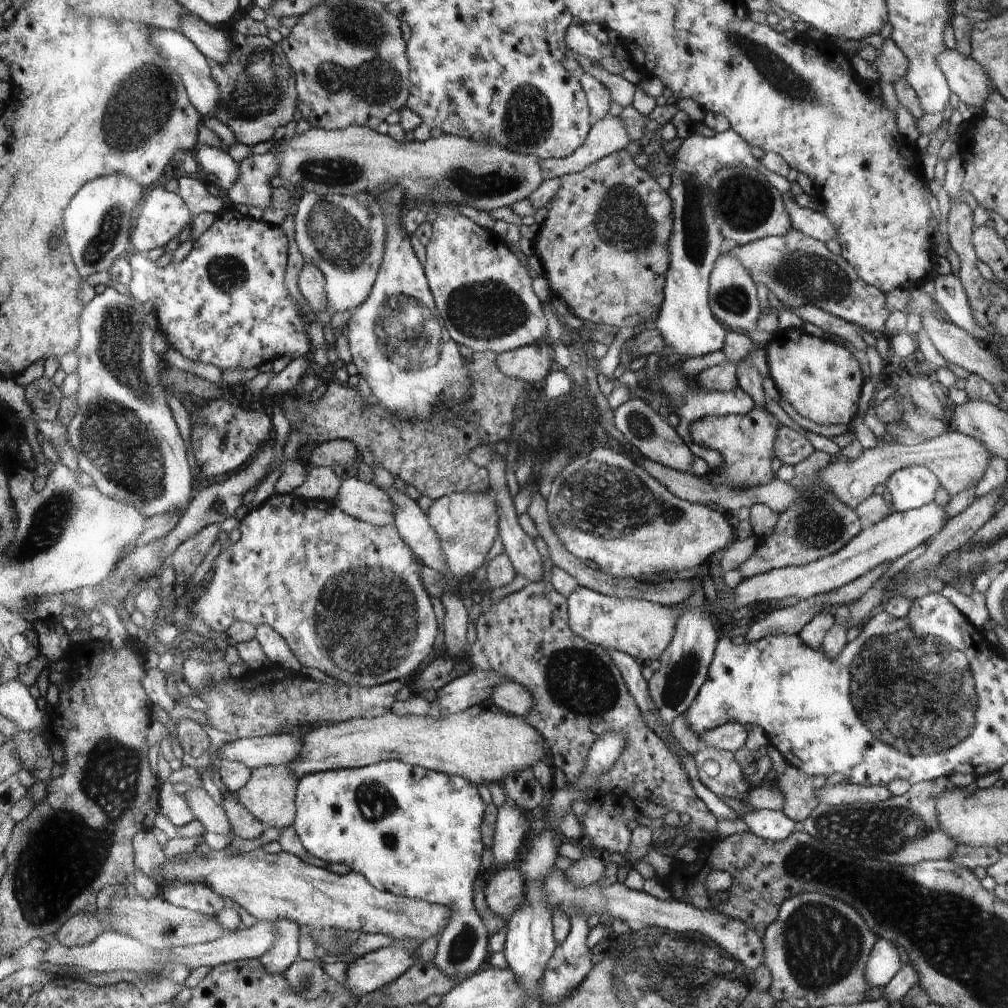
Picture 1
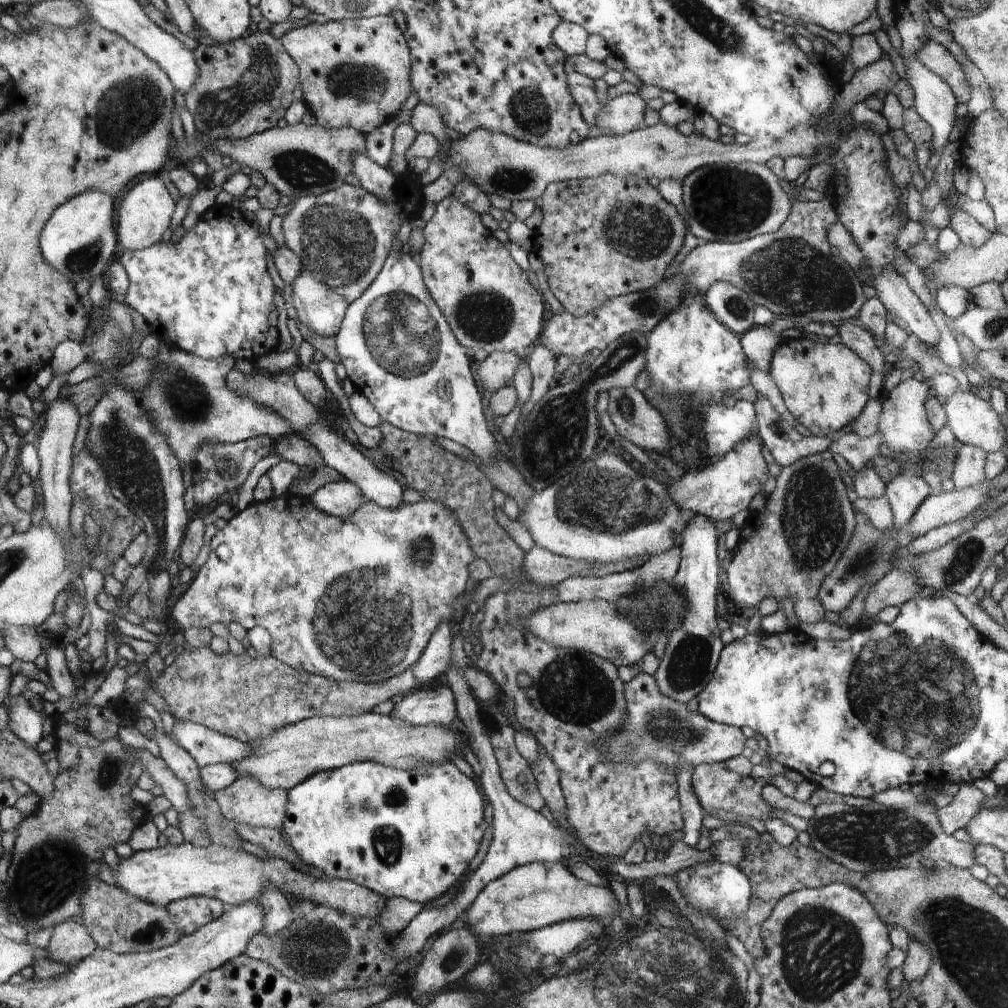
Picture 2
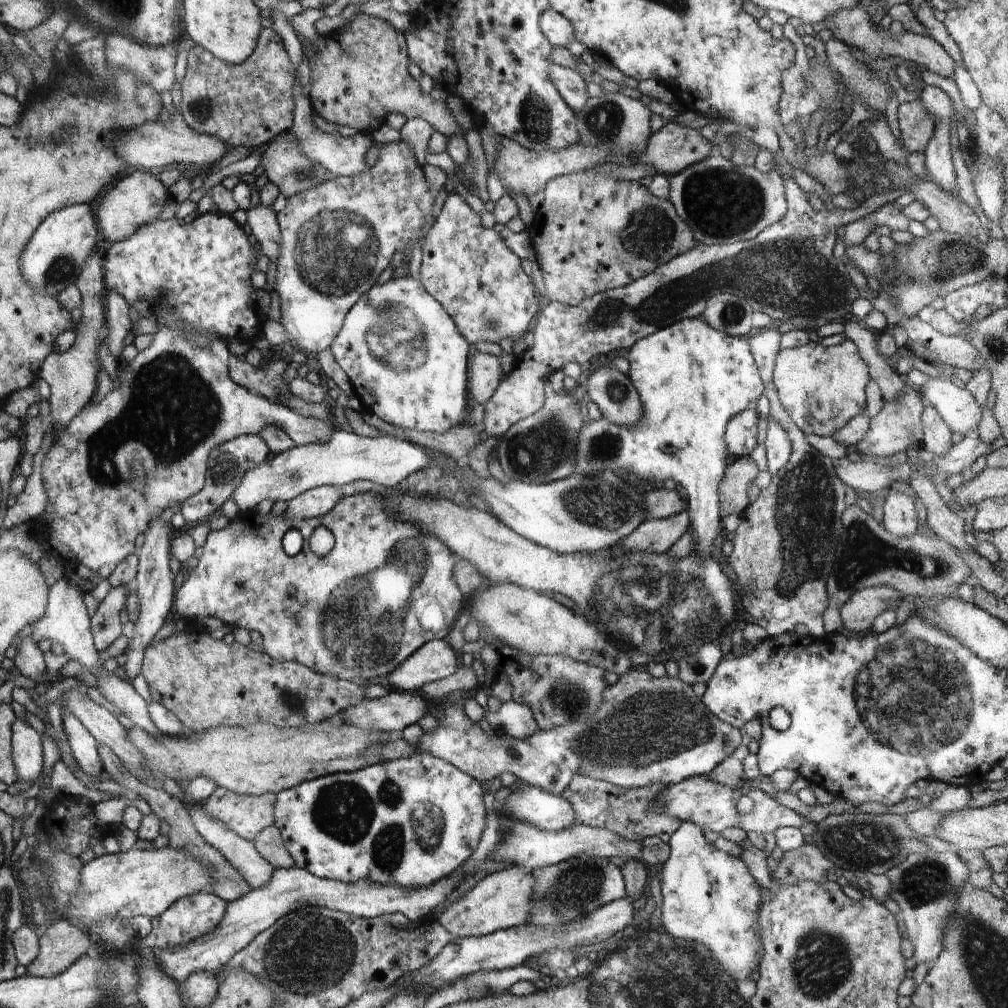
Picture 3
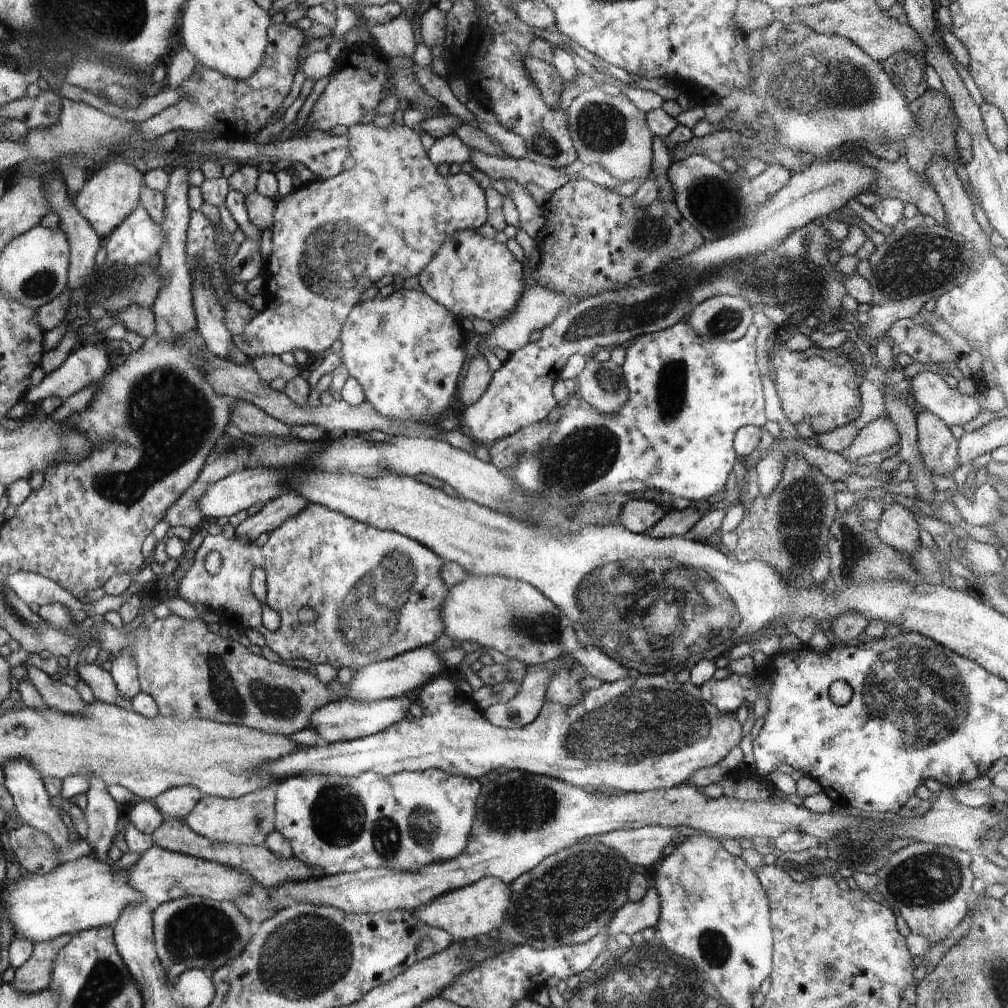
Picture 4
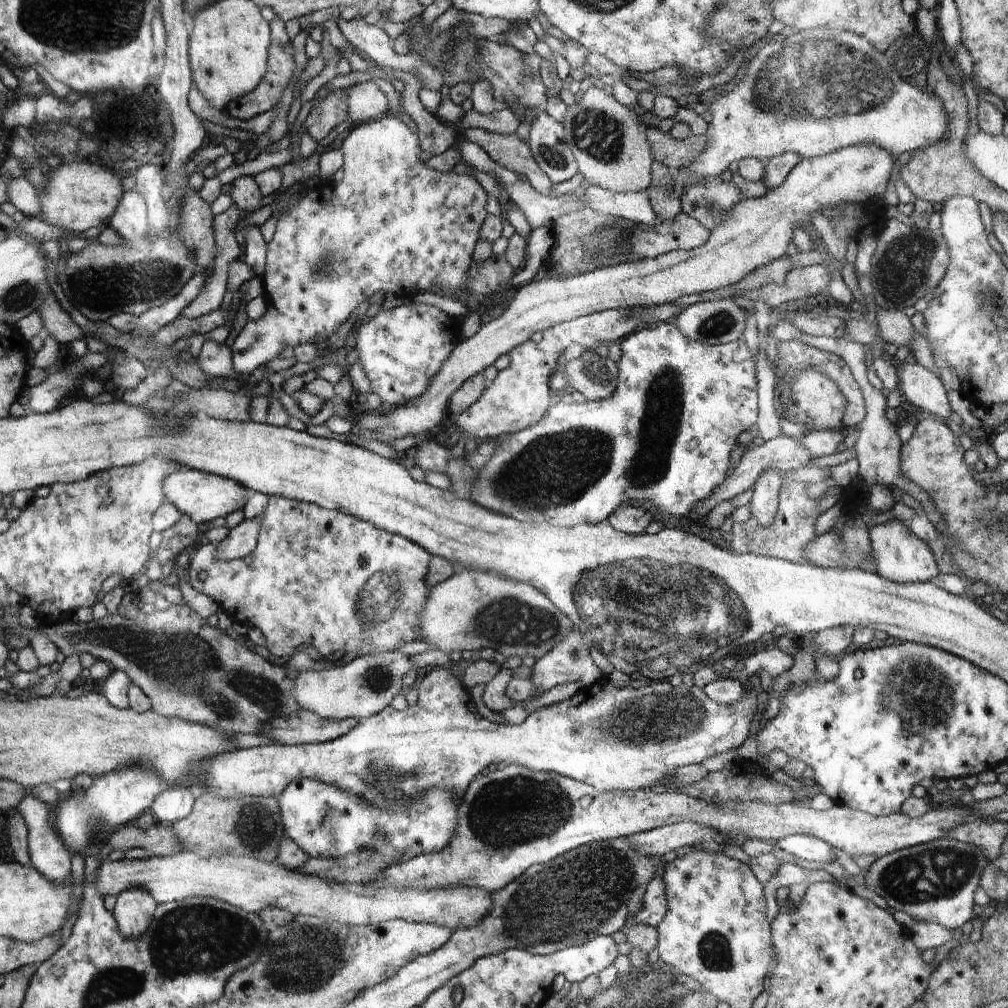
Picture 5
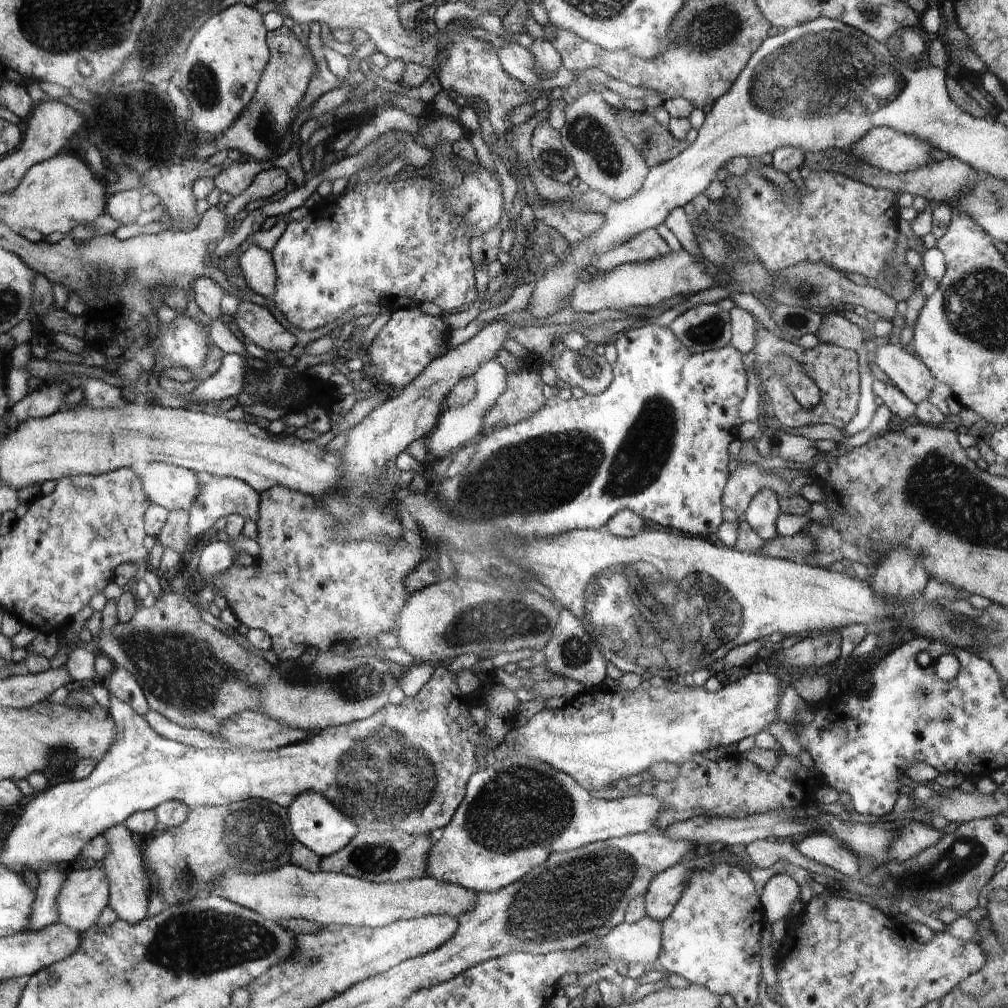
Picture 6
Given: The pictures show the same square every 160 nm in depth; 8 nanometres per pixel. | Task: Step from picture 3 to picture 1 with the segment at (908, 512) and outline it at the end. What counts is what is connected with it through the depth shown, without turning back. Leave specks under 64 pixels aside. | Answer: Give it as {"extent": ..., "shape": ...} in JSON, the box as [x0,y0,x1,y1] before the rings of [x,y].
{"extent":[886,465,941,511],"shape":[[[912,465],[895,470],[888,478],[886,490],[891,494],[894,511],[909,511],[934,500],[934,493],[941,486],[939,478],[922,465]]]}

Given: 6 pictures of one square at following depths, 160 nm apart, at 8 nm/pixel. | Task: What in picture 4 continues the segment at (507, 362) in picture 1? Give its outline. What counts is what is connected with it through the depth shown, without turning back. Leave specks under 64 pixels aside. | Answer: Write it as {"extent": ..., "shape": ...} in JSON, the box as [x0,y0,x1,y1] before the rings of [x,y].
{"extent":[459,355,493,407],"shape":[[[484,355],[472,356],[467,371],[462,379],[459,397],[467,407],[474,404],[489,388],[493,380],[493,370],[489,367]]]}

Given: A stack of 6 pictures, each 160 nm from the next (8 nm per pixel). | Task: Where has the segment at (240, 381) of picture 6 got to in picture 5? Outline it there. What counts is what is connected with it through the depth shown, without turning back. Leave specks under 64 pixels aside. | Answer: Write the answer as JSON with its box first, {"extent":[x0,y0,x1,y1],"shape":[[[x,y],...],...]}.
{"extent":[231,114,489,374],"shape":[[[390,114],[381,120],[360,123],[350,131],[341,145],[344,168],[342,180],[338,183],[326,182],[321,186],[314,186],[302,199],[293,202],[280,215],[273,238],[267,244],[267,259],[262,276],[264,296],[267,298],[267,311],[261,319],[248,320],[231,349],[232,365],[240,374],[252,373],[268,361],[273,361],[286,346],[294,348],[296,345],[304,343],[316,345],[319,342],[325,342],[350,318],[354,308],[358,308],[366,298],[370,298],[376,292],[385,292],[385,294],[400,292],[403,296],[408,297],[421,290],[422,298],[425,298],[427,295],[441,294],[442,291],[449,293],[461,287],[465,281],[466,269],[473,260],[473,251],[476,250],[476,244],[480,242],[482,224],[488,218],[487,201],[489,196],[474,176],[454,172],[446,174],[444,171],[432,170],[429,162],[420,159],[422,150],[421,140],[418,140],[416,132],[412,132],[404,122]]]}

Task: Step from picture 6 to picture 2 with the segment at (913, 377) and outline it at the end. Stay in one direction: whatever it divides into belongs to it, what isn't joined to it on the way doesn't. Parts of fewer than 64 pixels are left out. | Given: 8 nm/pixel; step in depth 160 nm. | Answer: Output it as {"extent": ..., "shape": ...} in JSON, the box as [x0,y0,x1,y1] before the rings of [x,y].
{"extent":[943,388,1007,453],"shape":[[[958,388],[952,396],[946,398],[943,407],[947,414],[947,426],[962,444],[980,447],[987,453],[1006,448],[1007,420],[994,411],[990,402],[980,399],[971,391],[962,392]]]}

